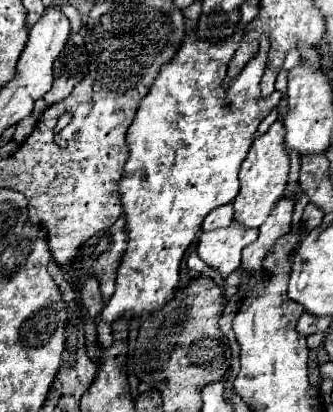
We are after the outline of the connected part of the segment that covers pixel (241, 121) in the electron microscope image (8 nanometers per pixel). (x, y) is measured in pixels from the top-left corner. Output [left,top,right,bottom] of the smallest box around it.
[97,26,281,348]

